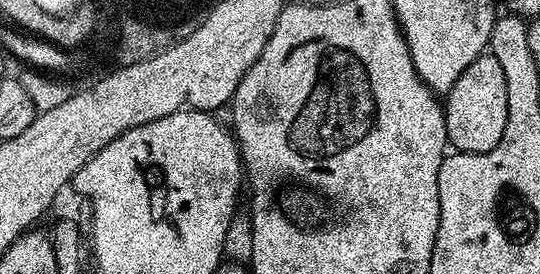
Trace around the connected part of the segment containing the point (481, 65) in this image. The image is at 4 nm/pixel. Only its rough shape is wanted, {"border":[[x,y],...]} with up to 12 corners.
{"border":[[492,54],[459,74],[444,97],[449,144],[499,146],[507,77]]}

